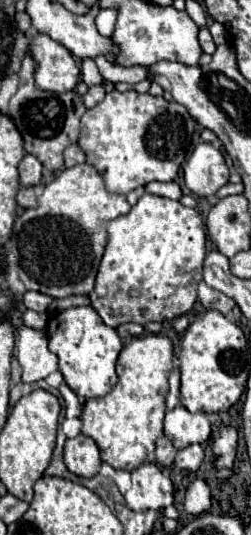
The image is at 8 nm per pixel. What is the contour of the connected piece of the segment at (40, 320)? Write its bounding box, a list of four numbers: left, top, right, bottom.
[22,311,48,329]

